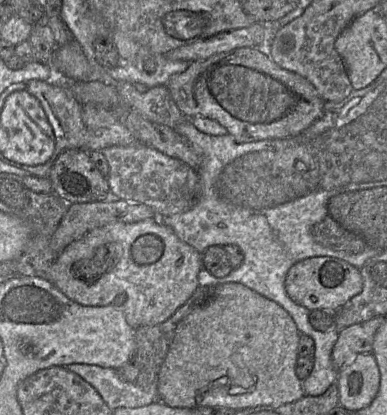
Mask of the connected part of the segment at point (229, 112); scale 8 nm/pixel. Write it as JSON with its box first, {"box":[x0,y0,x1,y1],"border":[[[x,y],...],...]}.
{"box":[166,47,325,143],"border":[[[243,47],[192,62],[182,73],[172,75],[166,88],[185,117],[214,120],[226,128],[228,134],[239,143],[295,137],[322,116],[325,104],[307,79],[278,66],[265,48]]]}

